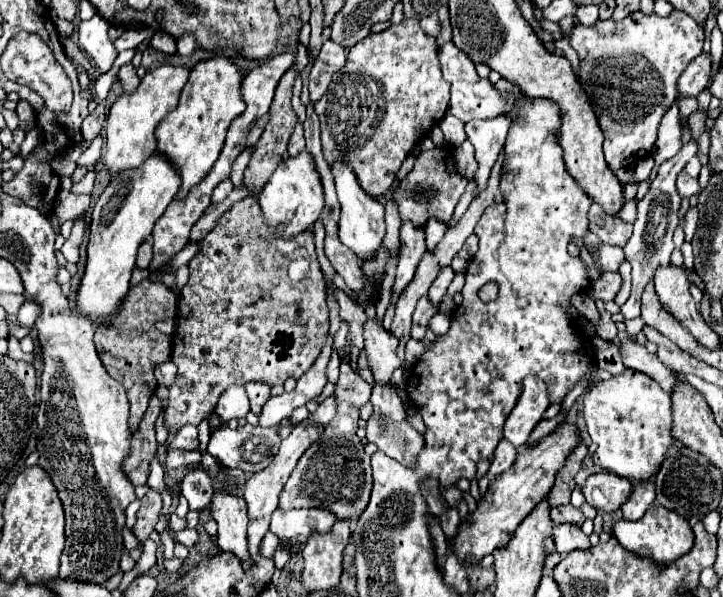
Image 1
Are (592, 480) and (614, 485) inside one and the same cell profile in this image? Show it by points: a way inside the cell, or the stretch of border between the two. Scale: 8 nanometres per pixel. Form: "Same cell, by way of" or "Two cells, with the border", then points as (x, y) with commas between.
Same cell, by way of (603, 479)

